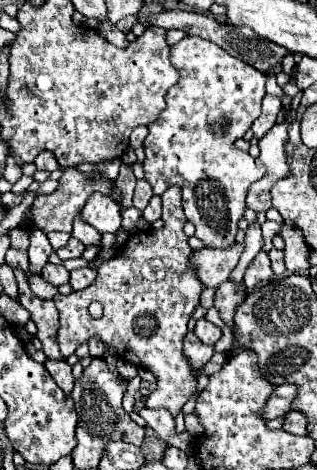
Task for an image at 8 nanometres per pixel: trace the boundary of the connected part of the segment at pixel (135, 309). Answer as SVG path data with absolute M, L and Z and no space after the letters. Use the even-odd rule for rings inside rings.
M171 186L165 190L161 199L161 219L164 221L161 230L133 232L129 236L129 242L125 242L119 248L119 254L115 258L111 258L109 262L105 262L103 266L99 266L99 276L91 286L87 286L83 290L75 290L67 296L55 296L53 302L59 310L59 320L61 320L59 330L57 330L57 344L59 344L63 358L71 356L79 344L85 344L91 338L99 336L107 346L117 348L119 358L133 362L135 366L145 368L155 374L157 390L149 394L149 398L145 400L145 406L153 408L153 410L165 408L173 416L177 416L181 412L183 404L197 392L195 368L191 368L189 360L183 354L183 338L187 334L187 322L191 320L193 310L199 306L199 294L201 294L203 286L199 284L195 270L189 264L189 256L193 250L187 244L187 236L183 232L183 224L187 222L187 218L183 216L183 208L181 208L181 190L177 186ZM141 250L145 250L145 256L149 258L147 262L141 262ZM93 300L99 300L103 304L103 316L99 320L95 320L87 310L87 306Z

